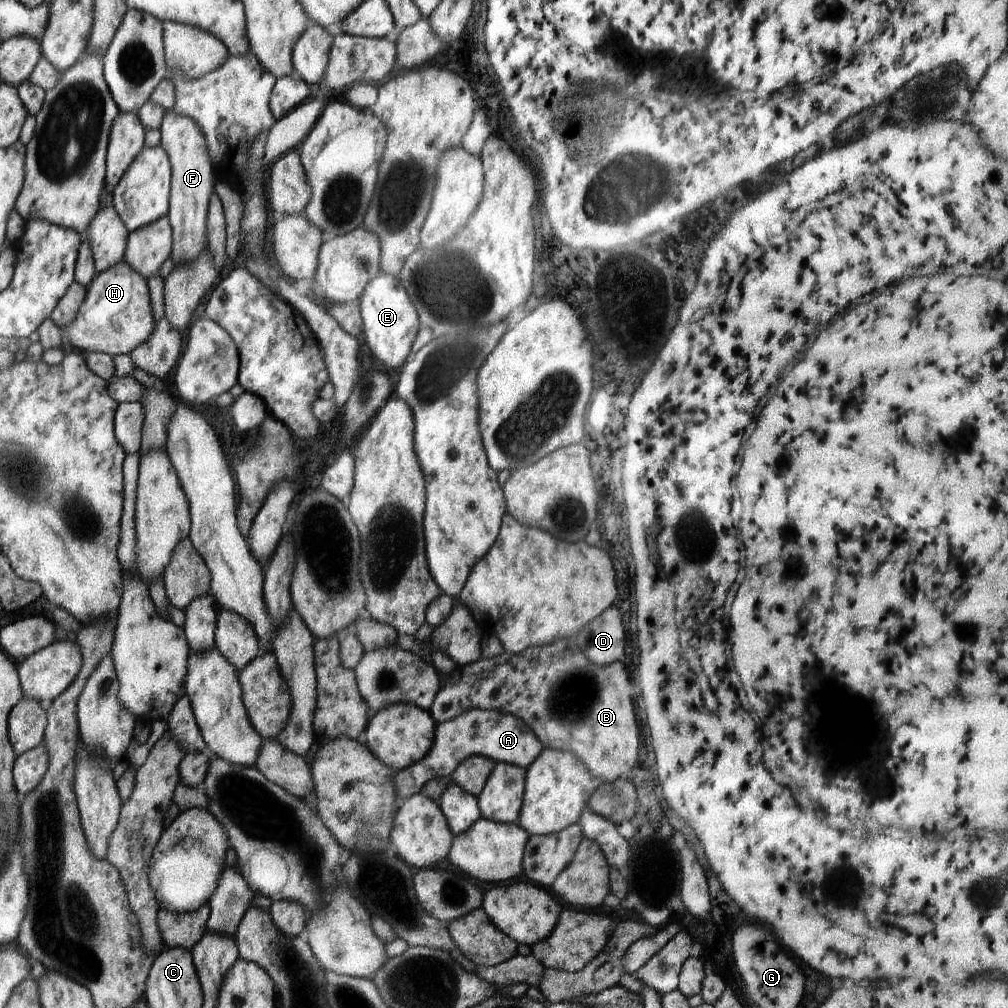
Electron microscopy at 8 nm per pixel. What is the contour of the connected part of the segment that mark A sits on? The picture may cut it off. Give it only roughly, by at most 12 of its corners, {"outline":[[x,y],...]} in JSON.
{"outline":[[470,709],[436,724],[391,776],[395,800],[479,755],[527,770],[543,749],[518,718]]}

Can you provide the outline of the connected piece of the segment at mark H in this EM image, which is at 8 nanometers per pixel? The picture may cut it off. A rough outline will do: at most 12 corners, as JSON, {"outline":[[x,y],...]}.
{"outline":[[128,263],[98,272],[62,336],[83,355],[149,341],[147,280]]}

